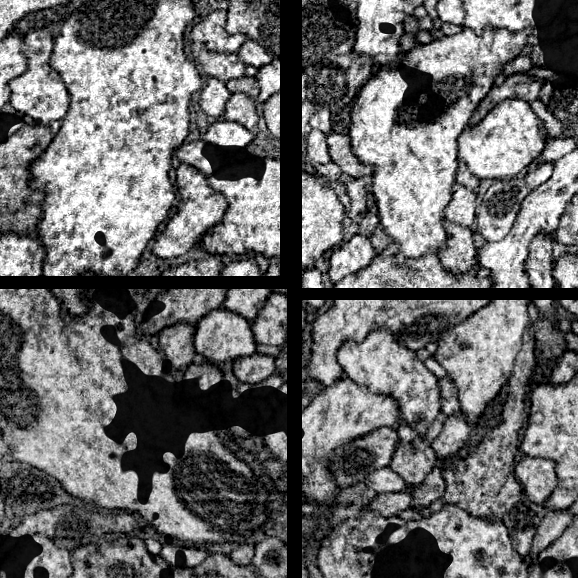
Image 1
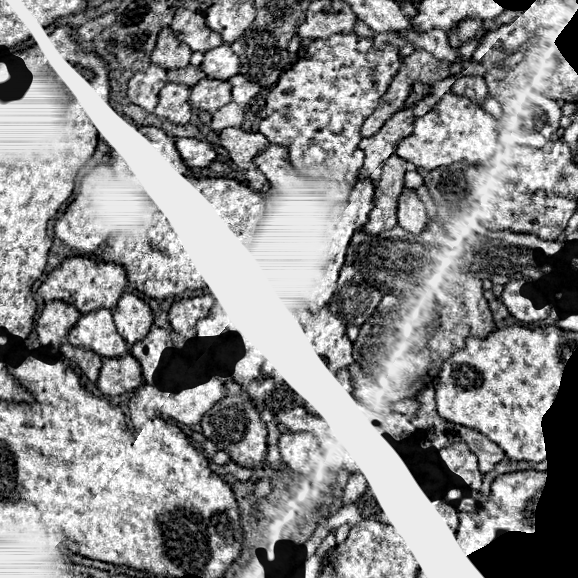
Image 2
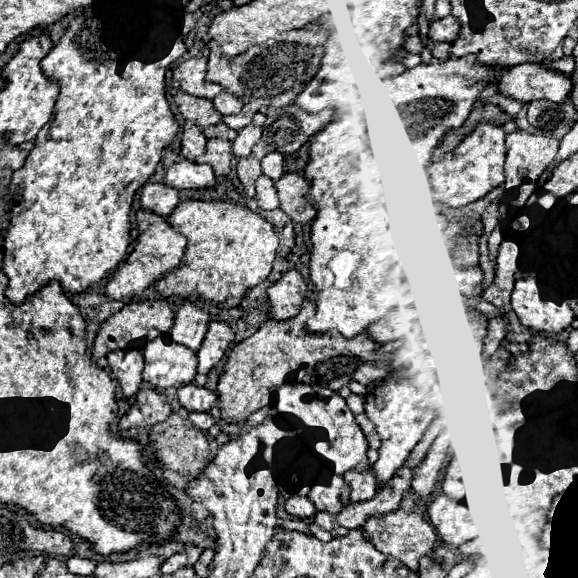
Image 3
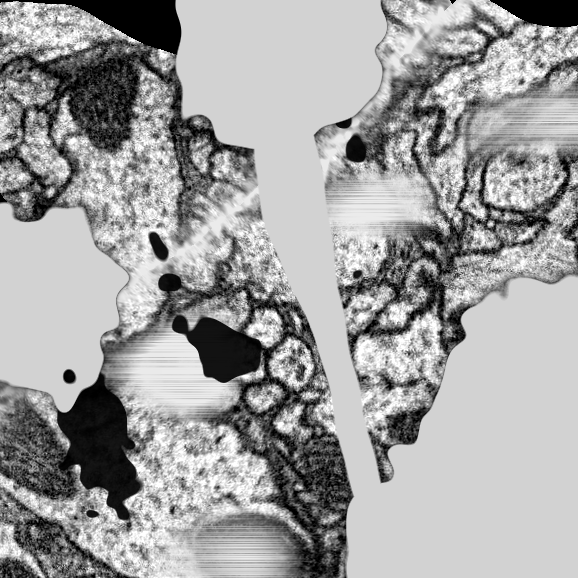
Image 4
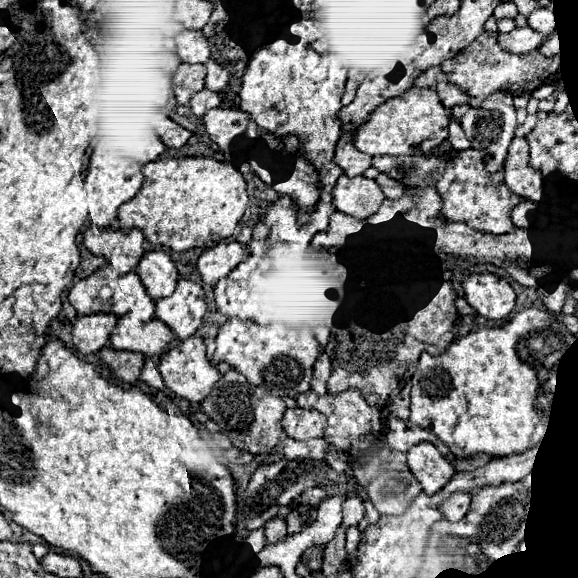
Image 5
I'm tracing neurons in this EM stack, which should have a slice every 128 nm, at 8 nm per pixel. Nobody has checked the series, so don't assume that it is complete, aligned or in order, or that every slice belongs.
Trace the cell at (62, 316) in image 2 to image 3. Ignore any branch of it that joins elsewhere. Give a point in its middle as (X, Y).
(128, 368)

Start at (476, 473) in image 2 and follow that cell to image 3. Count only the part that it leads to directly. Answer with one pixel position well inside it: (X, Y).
(460, 518)

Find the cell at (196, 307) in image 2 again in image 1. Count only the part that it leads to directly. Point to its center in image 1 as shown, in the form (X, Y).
(356, 255)

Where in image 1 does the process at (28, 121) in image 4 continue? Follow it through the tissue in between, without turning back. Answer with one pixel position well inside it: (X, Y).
(40, 94)

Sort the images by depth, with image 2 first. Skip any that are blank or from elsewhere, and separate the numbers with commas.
2, 5, 4, 1, 3

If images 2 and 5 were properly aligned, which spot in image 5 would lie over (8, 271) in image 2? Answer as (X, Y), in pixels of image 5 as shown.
(34, 278)

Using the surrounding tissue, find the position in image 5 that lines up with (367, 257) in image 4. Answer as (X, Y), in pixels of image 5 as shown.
(228, 207)

